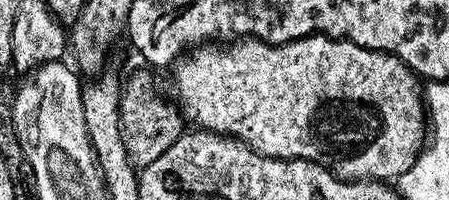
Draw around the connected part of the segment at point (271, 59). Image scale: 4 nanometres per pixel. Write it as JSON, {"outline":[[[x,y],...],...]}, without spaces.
{"outline":[[[317,33],[281,46],[251,36],[231,45],[201,44],[191,54],[192,58],[184,56],[175,63],[176,75],[172,78],[185,119],[201,130],[239,138],[259,154],[316,162],[327,166],[337,178],[398,180],[416,163],[426,145],[421,79],[394,54],[367,50],[343,38]]]}

